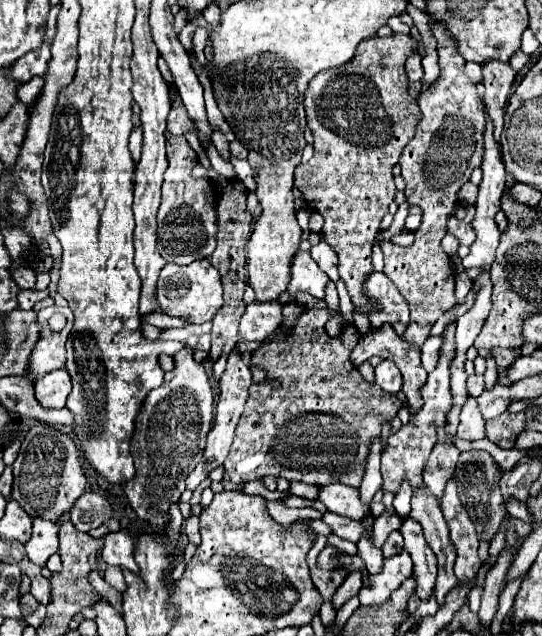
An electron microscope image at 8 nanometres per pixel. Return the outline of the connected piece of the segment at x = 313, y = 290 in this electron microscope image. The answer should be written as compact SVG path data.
M299 251L299 255L293 259L291 273L293 273L293 279L289 283L291 295L295 295L297 291L305 291L315 299L325 299L325 287L329 283L329 277L319 269L319 265L311 259L309 253Z

